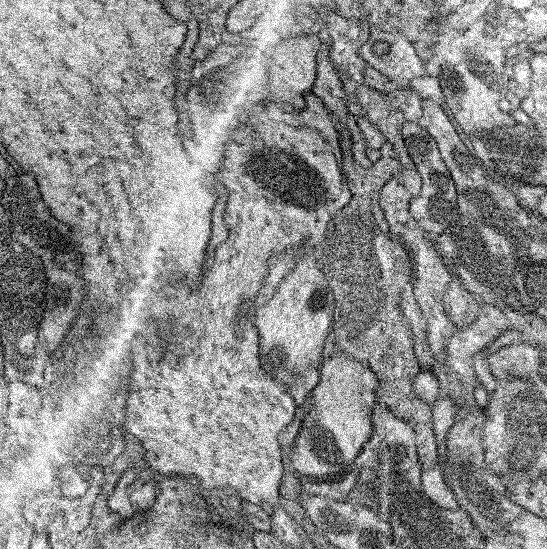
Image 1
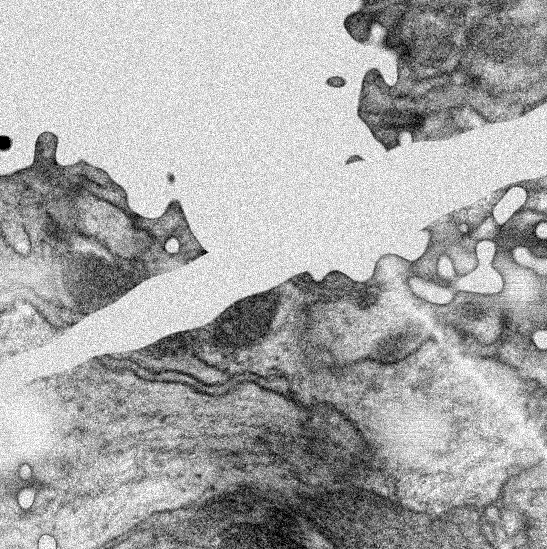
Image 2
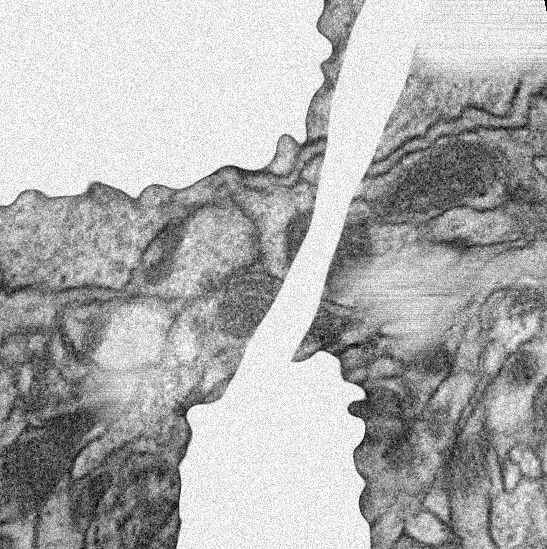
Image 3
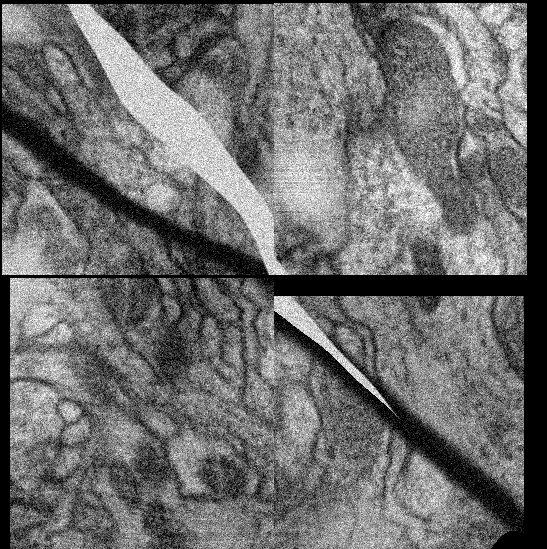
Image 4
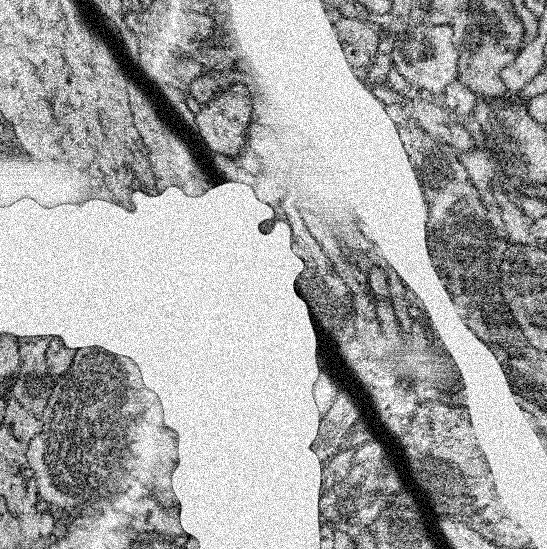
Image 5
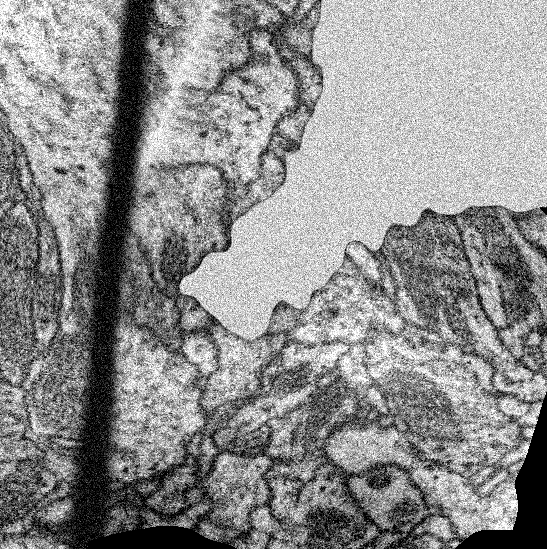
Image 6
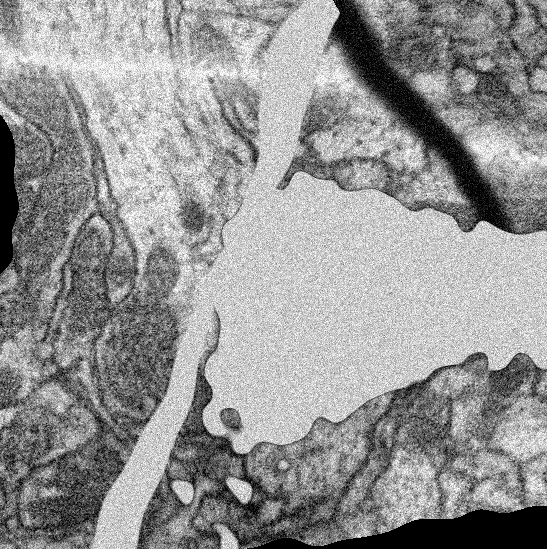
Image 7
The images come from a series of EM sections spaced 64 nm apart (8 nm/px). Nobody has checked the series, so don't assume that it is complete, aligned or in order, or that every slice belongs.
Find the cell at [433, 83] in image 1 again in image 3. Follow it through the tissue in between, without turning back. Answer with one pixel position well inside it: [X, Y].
[493, 355]

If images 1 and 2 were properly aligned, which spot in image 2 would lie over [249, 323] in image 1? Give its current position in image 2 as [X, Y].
[350, 365]

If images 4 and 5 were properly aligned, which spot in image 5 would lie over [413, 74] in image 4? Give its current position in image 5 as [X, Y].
[87, 447]

